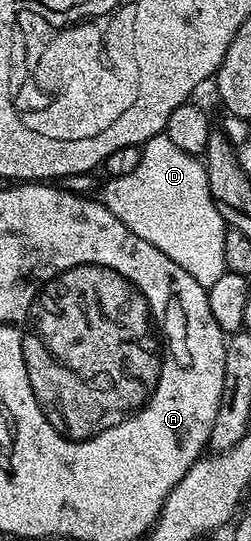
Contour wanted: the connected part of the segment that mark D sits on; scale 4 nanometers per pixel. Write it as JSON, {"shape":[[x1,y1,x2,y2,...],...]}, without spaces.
{"shape":[[161,133,150,137,150,141,140,147,140,160,134,173,108,179,105,184,98,192,100,202,110,209,110,213,114,213,114,217,118,217,118,221,122,221,122,225,126,225,126,229,130,229,130,233,138,233,138,237,142,237,142,241,150,241,154,249,162,249,174,265,182,265,182,269,186,269,186,273,190,273,190,277,194,277,194,281,205,289,224,275,226,257,222,254,222,241,226,224,210,197,206,169,197,156,182,153,182,149,178,149,168,135]]}

